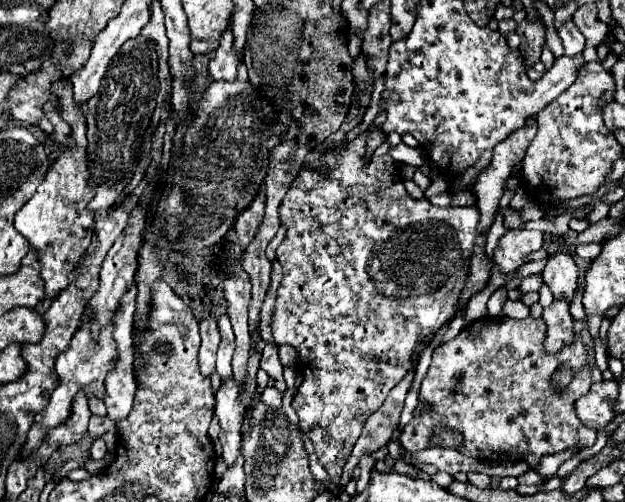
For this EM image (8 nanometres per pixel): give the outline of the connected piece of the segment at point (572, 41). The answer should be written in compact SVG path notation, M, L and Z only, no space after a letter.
M572 22L564 24L564 26L558 30L558 36L560 36L562 42L564 42L564 54L570 56L570 54L576 54L576 52L582 52L582 50L584 50L586 40L584 40L582 32L580 32Z

